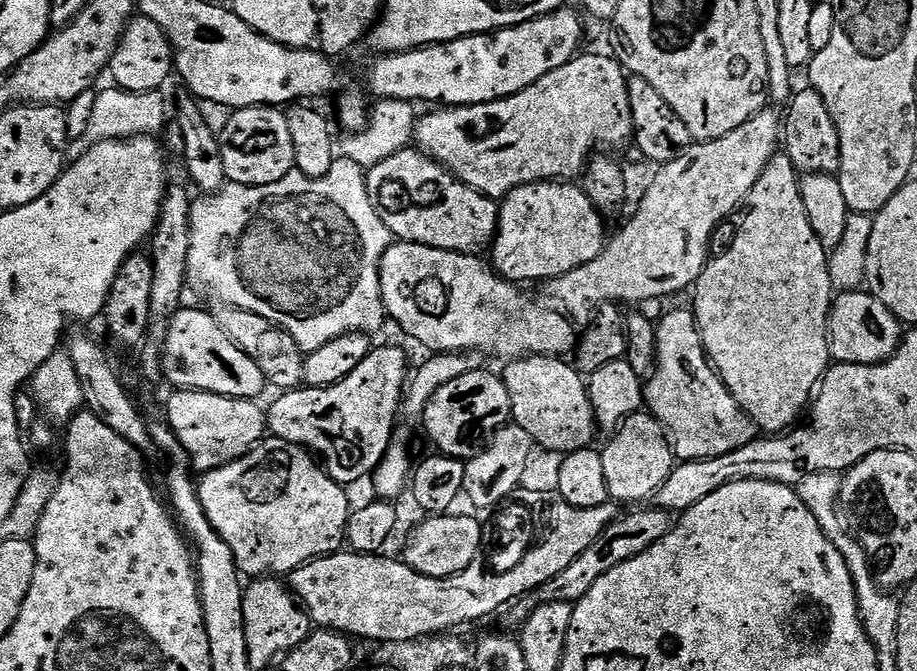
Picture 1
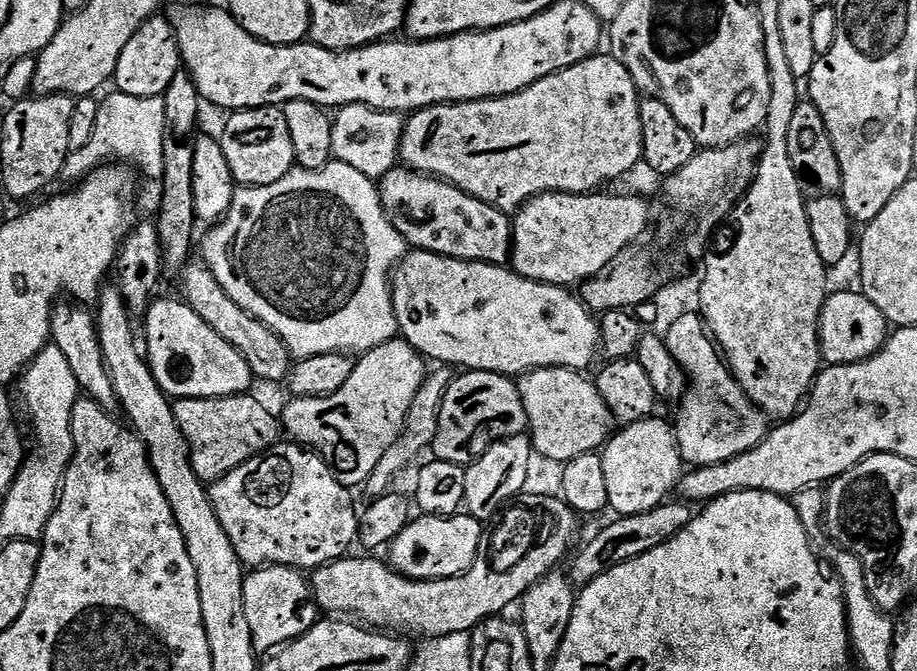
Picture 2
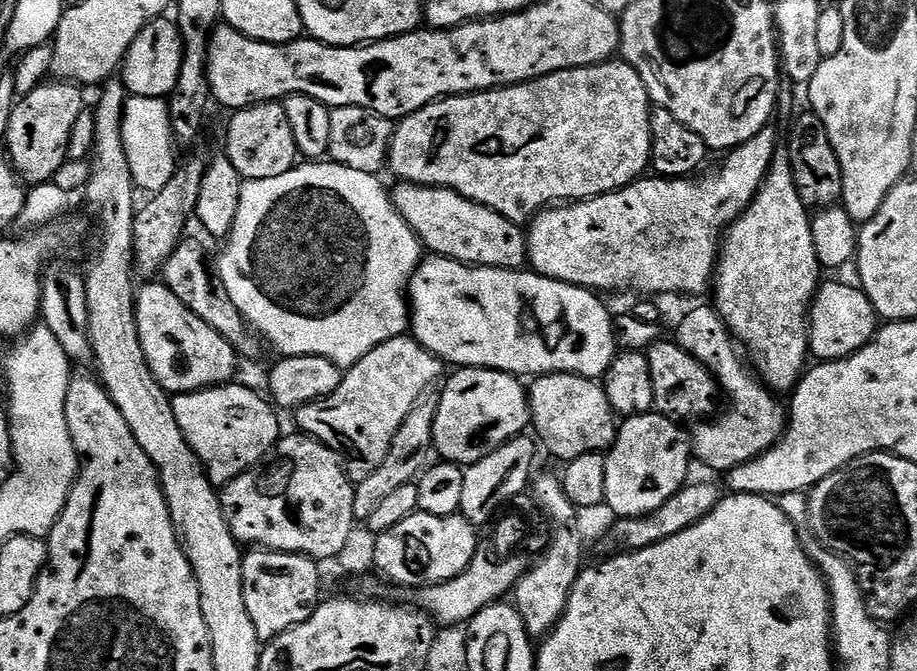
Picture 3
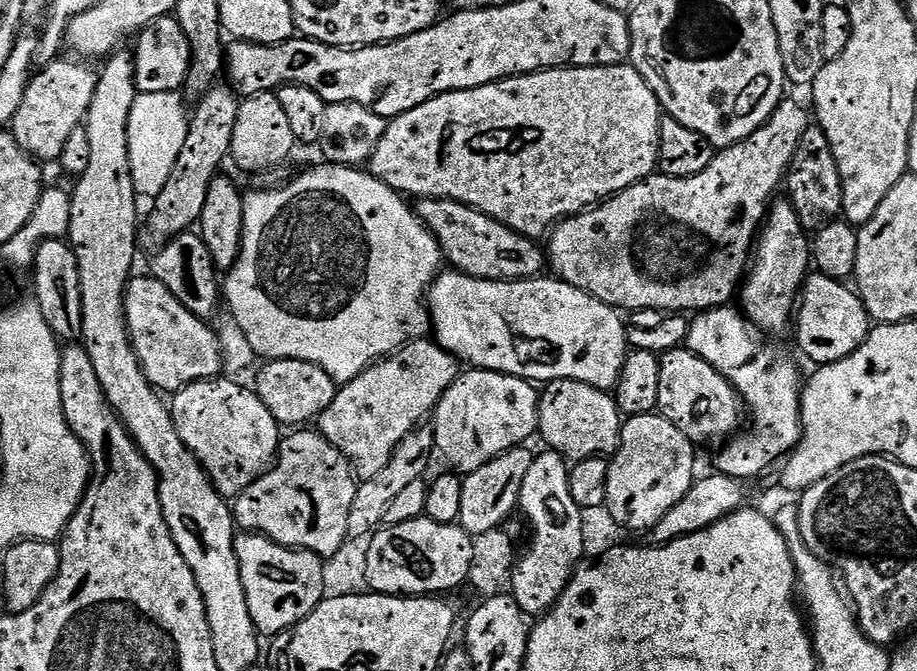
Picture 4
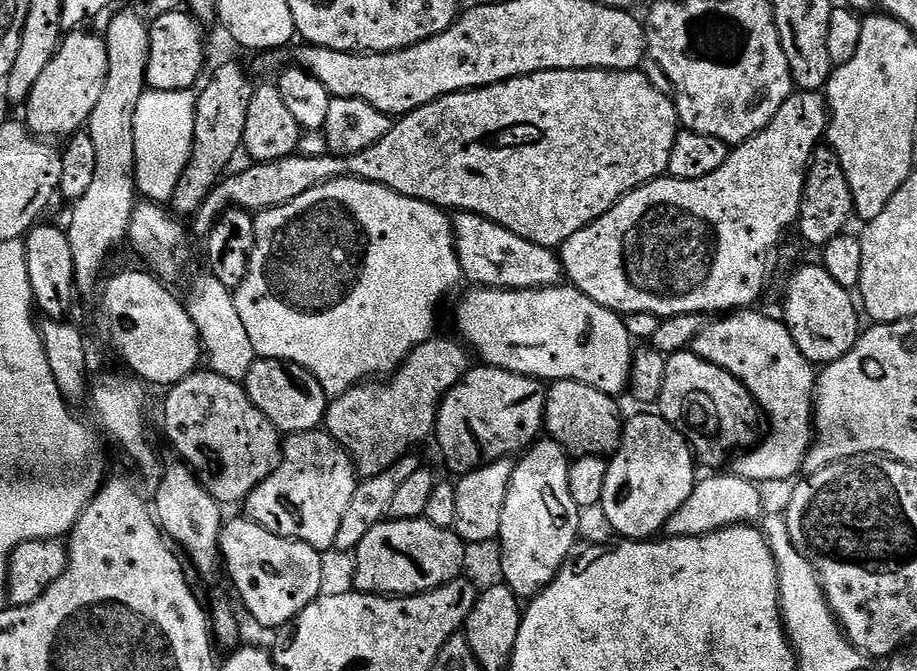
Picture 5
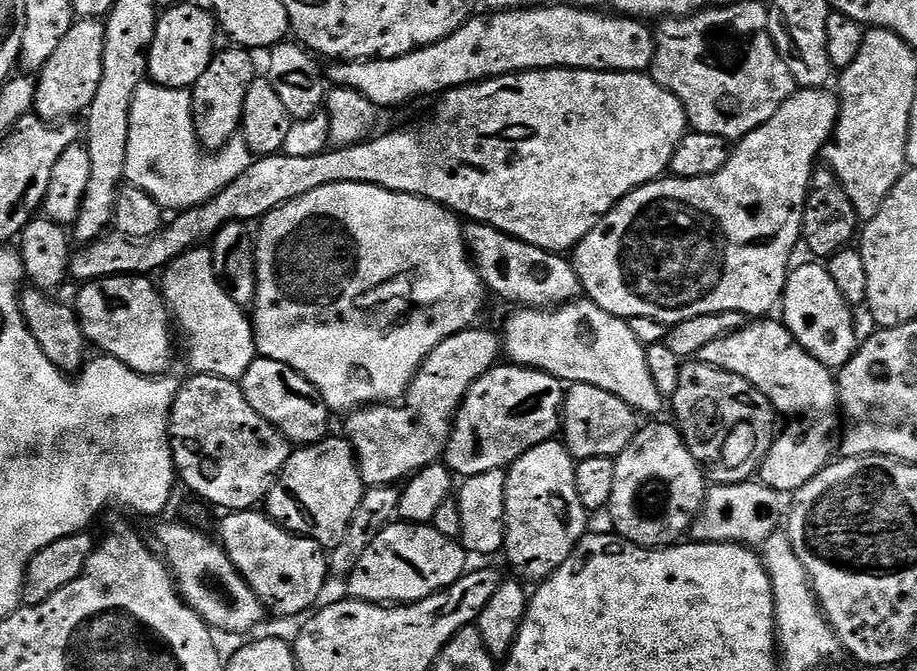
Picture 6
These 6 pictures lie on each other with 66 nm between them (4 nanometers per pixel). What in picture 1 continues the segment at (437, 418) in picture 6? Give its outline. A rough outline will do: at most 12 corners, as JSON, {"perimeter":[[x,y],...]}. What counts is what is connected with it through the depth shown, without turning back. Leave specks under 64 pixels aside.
{"perimeter":[[373,347],[328,388],[266,408],[275,439],[331,480],[371,477],[391,446],[410,367]]}

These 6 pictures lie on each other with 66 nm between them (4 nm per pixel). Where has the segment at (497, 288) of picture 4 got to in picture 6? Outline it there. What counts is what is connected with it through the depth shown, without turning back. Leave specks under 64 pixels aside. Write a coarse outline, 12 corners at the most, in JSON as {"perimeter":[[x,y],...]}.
{"perimeter":[[587,298],[521,308],[502,348],[521,368],[665,411],[645,345]]}

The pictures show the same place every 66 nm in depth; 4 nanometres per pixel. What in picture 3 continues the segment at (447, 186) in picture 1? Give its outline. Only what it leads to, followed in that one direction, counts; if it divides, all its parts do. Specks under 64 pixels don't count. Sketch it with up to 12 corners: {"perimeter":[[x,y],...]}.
{"perimeter":[[403,182],[393,206],[429,253],[528,264],[521,225],[449,188]]}

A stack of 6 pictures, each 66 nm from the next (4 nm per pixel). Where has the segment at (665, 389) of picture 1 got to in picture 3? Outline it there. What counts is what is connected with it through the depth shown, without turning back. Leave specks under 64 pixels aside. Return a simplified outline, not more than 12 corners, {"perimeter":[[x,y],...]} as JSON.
{"perimeter":[[715,307],[675,343],[732,403],[695,425],[695,459],[727,474],[771,450],[785,405],[740,361]]}

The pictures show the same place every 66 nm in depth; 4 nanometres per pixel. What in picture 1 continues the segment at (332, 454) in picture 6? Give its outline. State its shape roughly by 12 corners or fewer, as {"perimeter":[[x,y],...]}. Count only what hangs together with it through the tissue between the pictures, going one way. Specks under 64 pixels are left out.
{"perimeter":[[265,438],[203,473],[202,510],[248,578],[346,544],[345,485]]}

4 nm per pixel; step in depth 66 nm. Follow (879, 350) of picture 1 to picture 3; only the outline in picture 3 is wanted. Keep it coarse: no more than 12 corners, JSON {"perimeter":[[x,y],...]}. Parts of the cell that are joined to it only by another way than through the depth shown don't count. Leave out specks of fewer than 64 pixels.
{"perimeter":[[824,282],[808,317],[817,361],[871,344],[878,317],[863,288]]}

